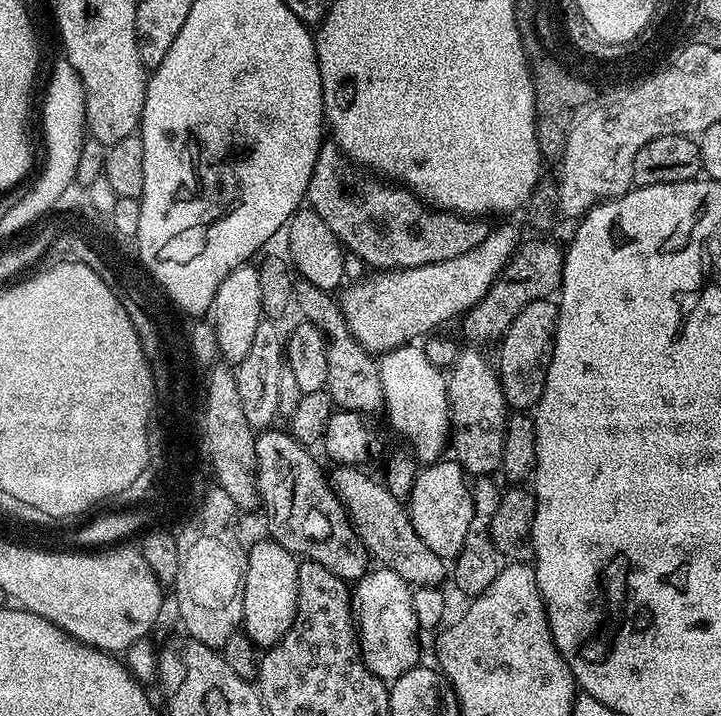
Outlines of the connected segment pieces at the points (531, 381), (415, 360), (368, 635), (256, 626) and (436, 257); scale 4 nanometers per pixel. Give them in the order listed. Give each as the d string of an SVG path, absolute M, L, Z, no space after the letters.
M544 302L532 304L514 324L504 348L504 388L508 400L516 404L516 408L523 408L525 412L535 407L545 386L556 338L557 322L554 320L554 310L555 308Z
M416 344L404 345L400 348L393 348L389 352L383 353L378 360L379 363L379 376L382 378L382 388L384 394L384 405L385 411L388 412L388 418L393 426L393 428L403 436L403 438L410 442L409 449L413 454L413 457L422 464L432 463L433 461L439 459L445 452L443 452L445 446L447 449L450 435L451 435L451 424L450 424L450 408L448 406L448 392L446 390L447 377L445 373L439 368L439 365L430 362L429 353L426 350L422 350L417 347Z
M373 567L355 581L352 593L352 614L356 621L356 634L360 641L360 656L364 665L385 682L402 678L420 660L422 629L414 612L413 589L394 570Z
M271 538L258 541L253 548L251 546L247 549L247 553L248 565L242 598L242 631L261 649L267 650L280 643L280 639L288 633L296 617L300 565L295 555L287 552Z
M345 155L341 160L336 160L336 216L332 216L330 230L334 230L334 234L339 238L340 243L344 245L345 249L358 254L358 258L362 258L369 269L413 268L414 266L426 266L434 262L446 262L446 258L458 258L462 254L466 254L466 250L474 250L474 246L478 246L478 242L482 242L482 238L488 236L490 228L489 225L486 226L484 223L485 221L480 218L469 218L461 216L459 212L445 212L441 209L431 207L421 200L415 192L411 192L407 186L401 186L396 182L389 182L387 179L373 174L369 169L360 167L359 164L349 160Z

